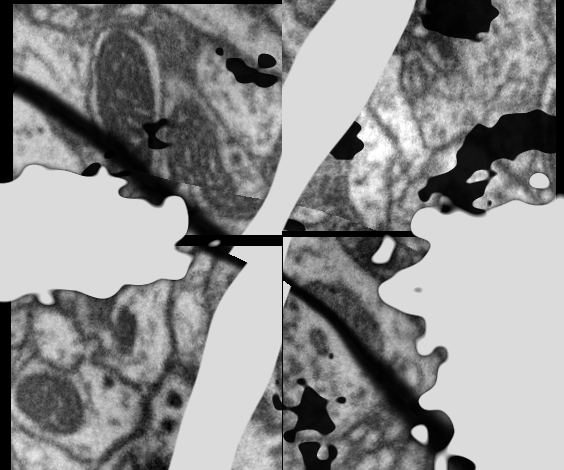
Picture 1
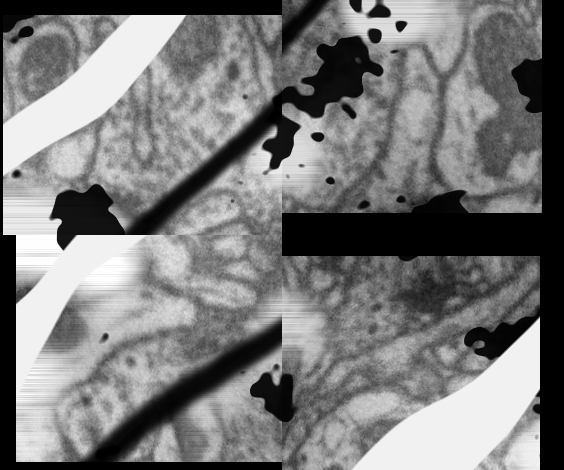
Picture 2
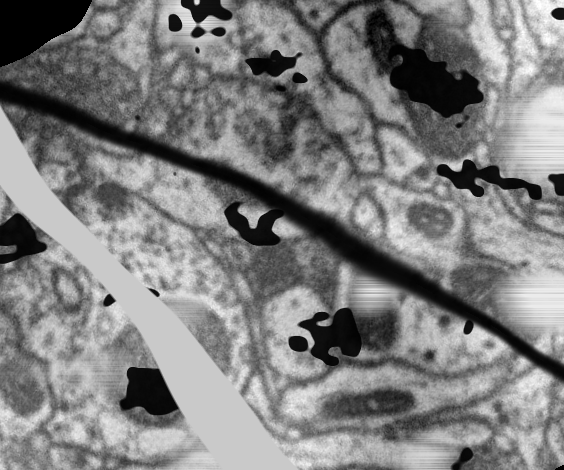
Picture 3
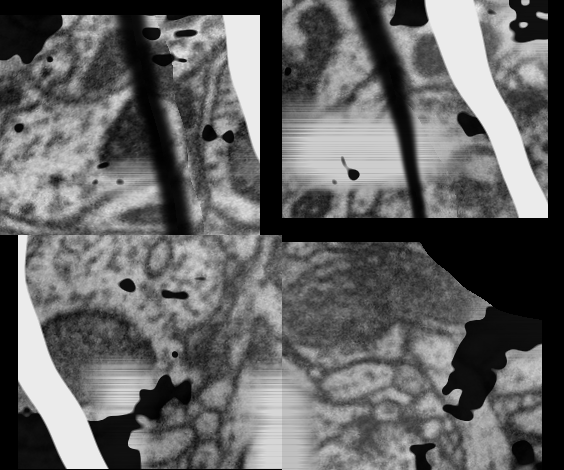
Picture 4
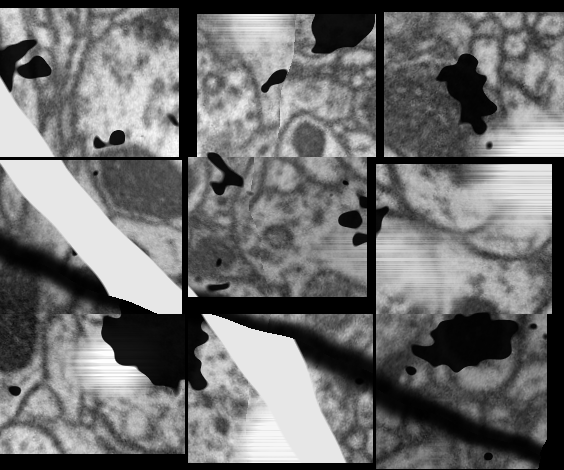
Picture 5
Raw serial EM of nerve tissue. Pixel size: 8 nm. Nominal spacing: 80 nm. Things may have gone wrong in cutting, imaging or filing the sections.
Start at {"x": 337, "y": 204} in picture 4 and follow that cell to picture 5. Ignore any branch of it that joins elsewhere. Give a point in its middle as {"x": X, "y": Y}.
{"x": 308, "y": 155}

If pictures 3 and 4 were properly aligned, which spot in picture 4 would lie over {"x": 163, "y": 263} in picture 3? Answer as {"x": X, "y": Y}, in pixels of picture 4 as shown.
{"x": 73, "y": 275}

